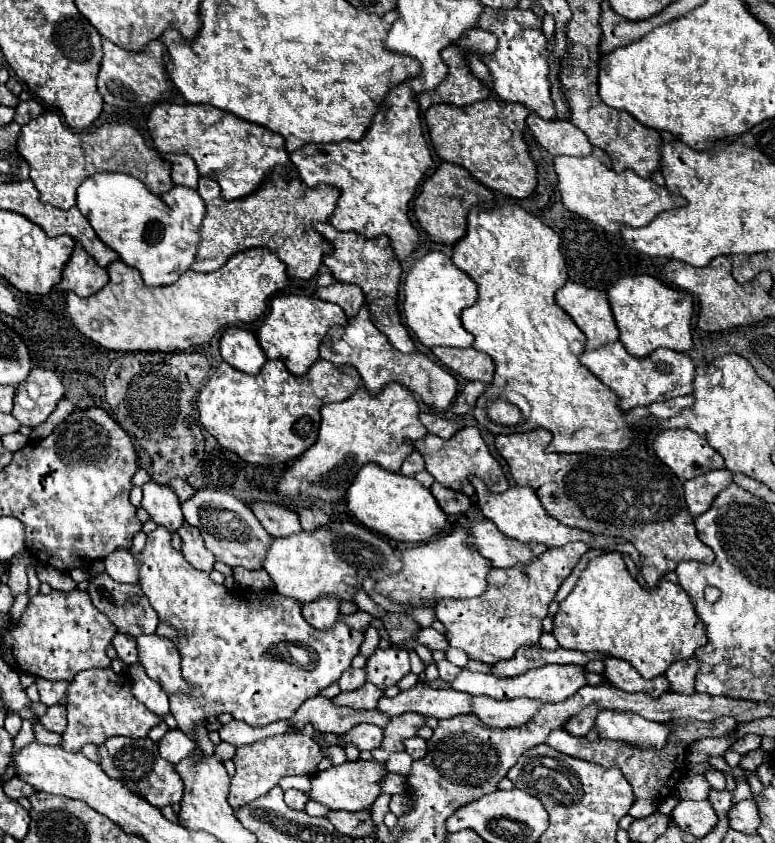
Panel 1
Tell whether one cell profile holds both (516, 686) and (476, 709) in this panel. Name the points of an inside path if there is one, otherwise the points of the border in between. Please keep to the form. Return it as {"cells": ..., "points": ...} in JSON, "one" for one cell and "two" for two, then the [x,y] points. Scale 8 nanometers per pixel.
{"cells":"two","points":[[472,696],[484,695],[498,700],[511,700],[526,697],[534,700],[541,700],[545,703]]}

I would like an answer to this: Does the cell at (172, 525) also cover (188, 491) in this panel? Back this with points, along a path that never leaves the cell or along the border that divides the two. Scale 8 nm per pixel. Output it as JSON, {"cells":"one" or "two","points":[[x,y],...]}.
{"cells":"two","points":[[169,486],[175,492],[175,495],[179,498],[181,504]]}

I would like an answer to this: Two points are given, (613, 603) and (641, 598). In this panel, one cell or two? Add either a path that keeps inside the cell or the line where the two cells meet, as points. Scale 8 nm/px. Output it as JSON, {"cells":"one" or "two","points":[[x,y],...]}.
{"cells":"one","points":[[627,608]]}

